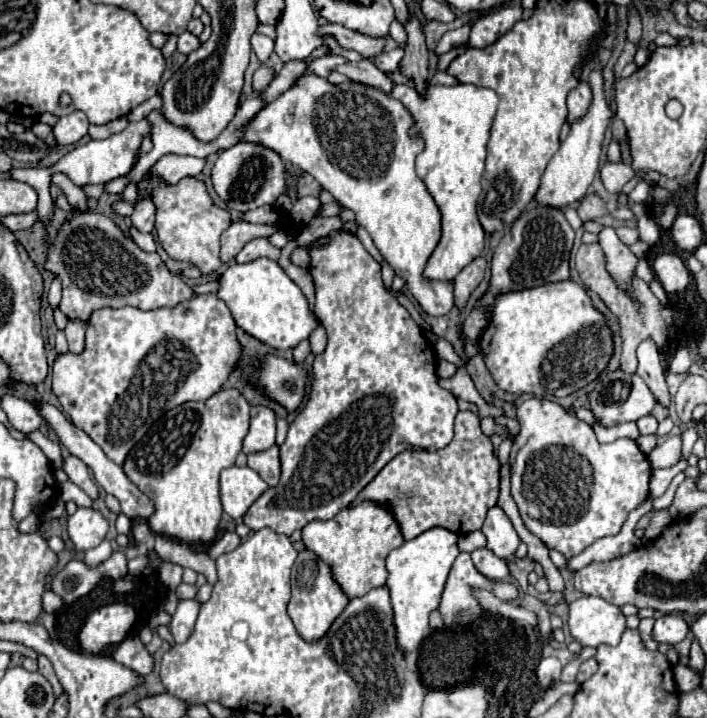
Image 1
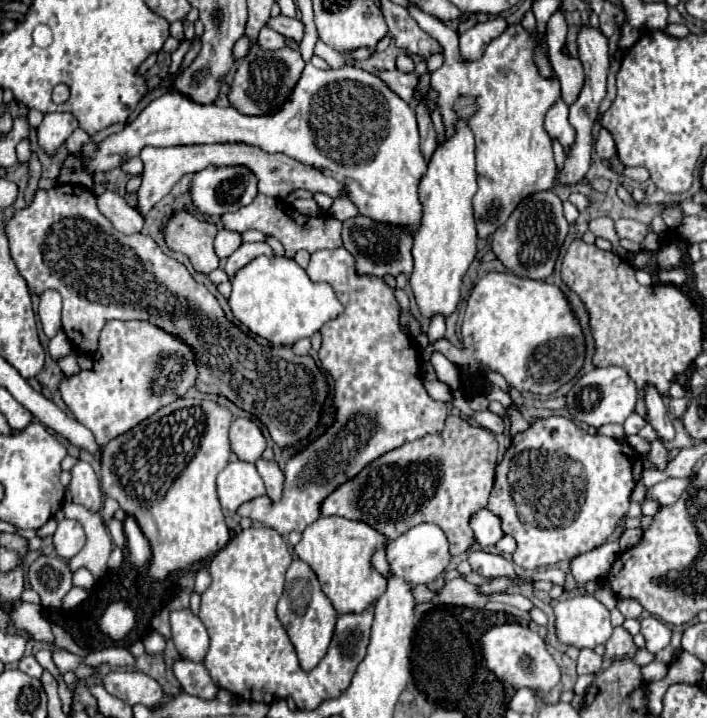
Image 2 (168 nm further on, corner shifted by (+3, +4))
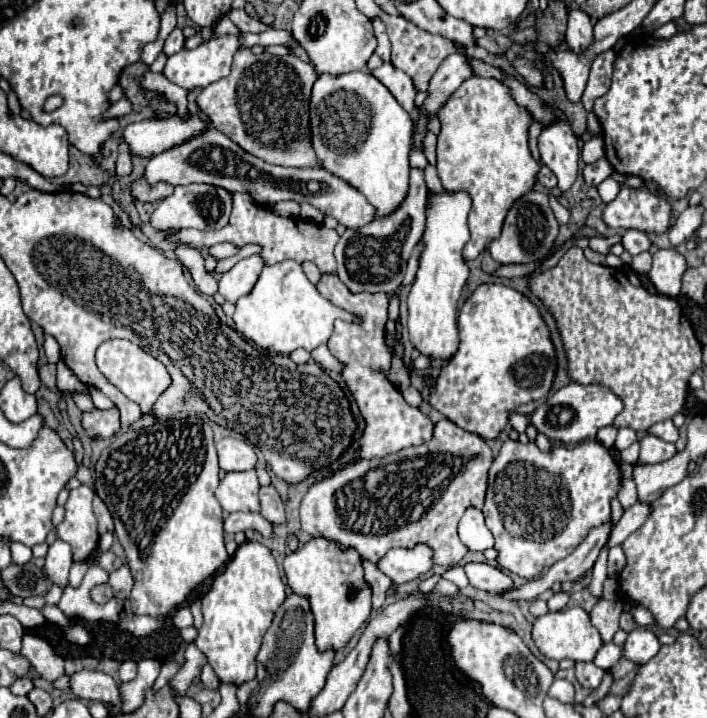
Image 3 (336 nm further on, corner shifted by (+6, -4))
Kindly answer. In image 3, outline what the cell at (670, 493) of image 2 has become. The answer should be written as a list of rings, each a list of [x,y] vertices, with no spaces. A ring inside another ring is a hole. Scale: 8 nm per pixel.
[[[636,502],[632,508],[628,508],[628,510],[624,512],[622,520],[620,520],[620,522],[616,524],[616,528],[612,530],[608,546],[618,546],[618,544],[622,544],[634,530],[638,530],[638,528],[644,524],[644,520],[650,516],[650,512],[652,512],[652,504],[640,504],[640,502]]]

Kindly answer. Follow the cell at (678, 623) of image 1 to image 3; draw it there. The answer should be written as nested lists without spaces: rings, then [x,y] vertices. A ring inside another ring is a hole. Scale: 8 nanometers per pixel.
[[[638,626],[628,634],[628,640],[624,644],[624,658],[636,664],[646,664],[656,656],[660,646],[662,644],[658,642],[658,636],[650,628]]]

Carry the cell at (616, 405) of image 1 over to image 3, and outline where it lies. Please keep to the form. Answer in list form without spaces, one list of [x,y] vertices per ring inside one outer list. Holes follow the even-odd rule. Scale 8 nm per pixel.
[[[570,382],[568,386],[564,386],[562,390],[558,390],[556,394],[552,394],[542,406],[538,406],[532,414],[532,424],[534,428],[548,436],[554,442],[562,442],[562,444],[578,444],[586,438],[596,438],[596,432],[604,426],[612,426],[614,418],[622,412],[624,404],[622,400],[610,390],[604,388],[600,384],[576,384]]]

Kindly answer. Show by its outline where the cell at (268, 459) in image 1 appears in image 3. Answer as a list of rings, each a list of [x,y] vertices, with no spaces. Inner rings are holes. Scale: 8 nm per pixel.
[[[272,484],[260,488],[260,504],[262,504],[260,514],[266,520],[270,520],[274,526],[284,522],[284,502]]]

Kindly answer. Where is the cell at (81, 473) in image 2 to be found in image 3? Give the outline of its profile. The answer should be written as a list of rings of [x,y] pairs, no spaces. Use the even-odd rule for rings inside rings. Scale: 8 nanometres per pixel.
[[[88,484],[70,490],[66,502],[66,516],[56,526],[58,538],[68,542],[74,552],[74,560],[86,560],[98,546],[96,516],[92,510],[94,490]]]

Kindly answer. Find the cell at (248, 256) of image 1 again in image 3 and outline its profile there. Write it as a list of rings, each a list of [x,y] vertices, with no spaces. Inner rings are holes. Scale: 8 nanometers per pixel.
[[[254,254],[254,256],[240,260],[234,268],[230,268],[228,272],[222,274],[220,294],[228,302],[236,302],[240,296],[248,294],[254,288],[262,268],[264,268],[264,258],[260,254]]]

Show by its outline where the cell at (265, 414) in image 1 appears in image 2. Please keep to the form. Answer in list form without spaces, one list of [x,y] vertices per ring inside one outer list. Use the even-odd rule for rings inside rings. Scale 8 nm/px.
[[[237,418],[229,428],[231,452],[243,462],[257,462],[267,448],[261,430],[249,418]]]

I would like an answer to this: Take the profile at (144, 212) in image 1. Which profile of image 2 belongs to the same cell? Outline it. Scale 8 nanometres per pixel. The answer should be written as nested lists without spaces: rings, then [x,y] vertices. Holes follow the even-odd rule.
[[[225,142],[225,144],[193,144],[193,146],[171,146],[171,148],[143,148],[139,154],[143,160],[143,182],[137,192],[139,196],[139,210],[147,214],[169,190],[185,176],[195,174],[207,166],[243,166],[257,178],[257,190],[265,196],[273,196],[277,200],[285,200],[287,194],[295,190],[309,190],[311,194],[323,192],[331,198],[345,196],[345,186],[331,176],[325,176],[319,168],[307,166],[295,158],[285,154],[267,154],[257,146],[241,144],[241,142]]]

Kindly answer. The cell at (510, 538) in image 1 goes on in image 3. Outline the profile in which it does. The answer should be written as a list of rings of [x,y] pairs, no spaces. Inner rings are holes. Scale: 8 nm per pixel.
[[[468,508],[458,526],[460,540],[474,552],[484,552],[494,546],[494,536],[484,524],[484,514],[476,508]]]

